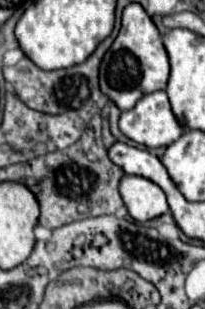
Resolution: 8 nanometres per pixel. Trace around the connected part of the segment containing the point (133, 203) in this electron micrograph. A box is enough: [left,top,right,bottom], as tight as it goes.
[120,174,168,222]

